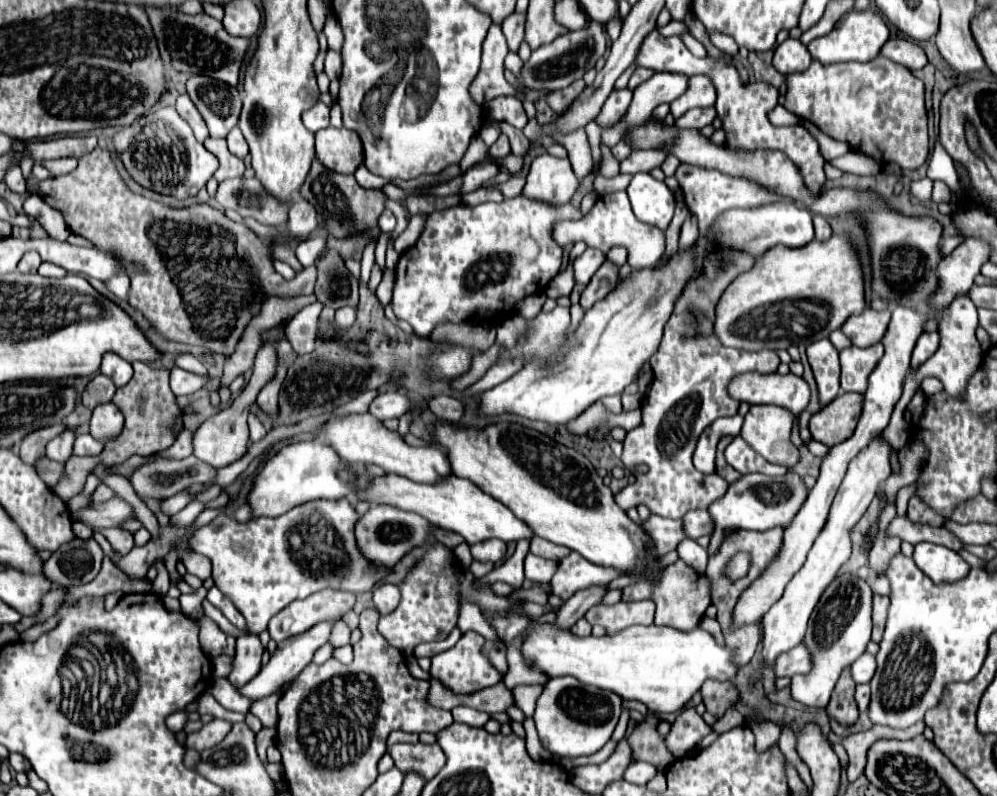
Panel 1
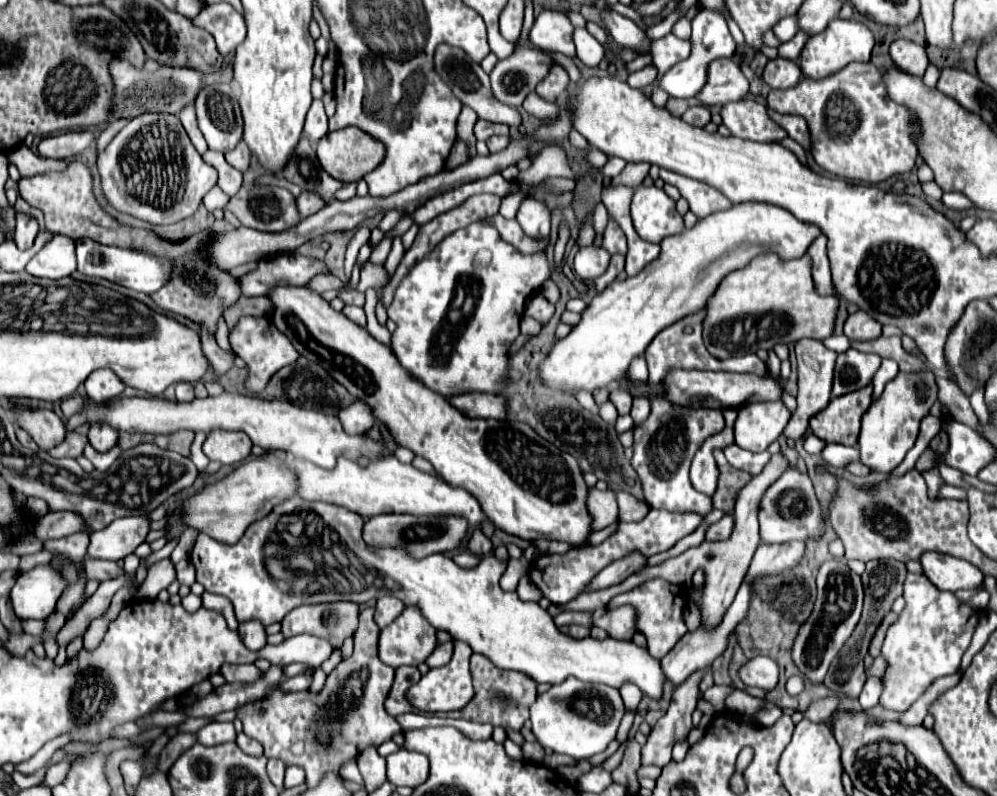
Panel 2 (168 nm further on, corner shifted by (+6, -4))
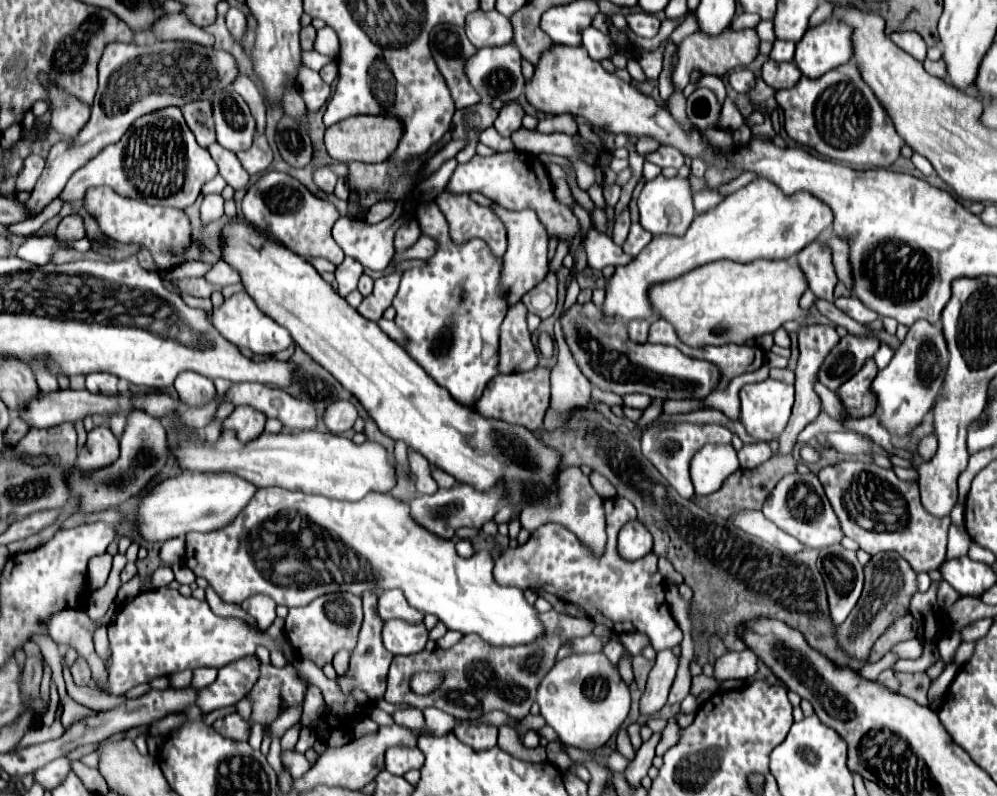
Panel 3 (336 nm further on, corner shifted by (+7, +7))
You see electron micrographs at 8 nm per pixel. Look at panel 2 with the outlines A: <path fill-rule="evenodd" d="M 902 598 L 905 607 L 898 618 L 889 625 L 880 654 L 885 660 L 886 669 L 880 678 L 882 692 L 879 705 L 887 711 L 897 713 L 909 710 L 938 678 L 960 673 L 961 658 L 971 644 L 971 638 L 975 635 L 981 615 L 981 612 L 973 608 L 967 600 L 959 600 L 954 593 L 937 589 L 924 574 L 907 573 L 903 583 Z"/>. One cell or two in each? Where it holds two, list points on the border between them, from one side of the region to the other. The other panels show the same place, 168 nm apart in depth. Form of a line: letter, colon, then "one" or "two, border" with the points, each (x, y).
A: one

